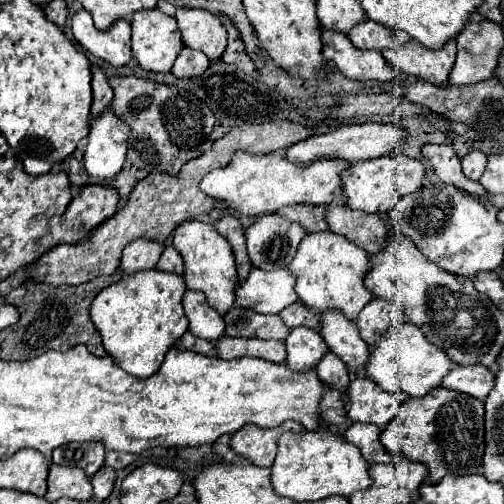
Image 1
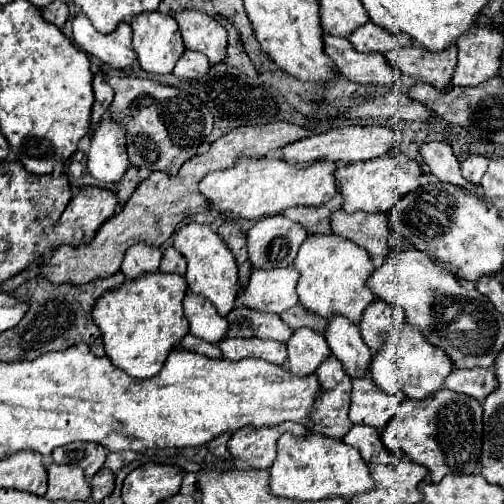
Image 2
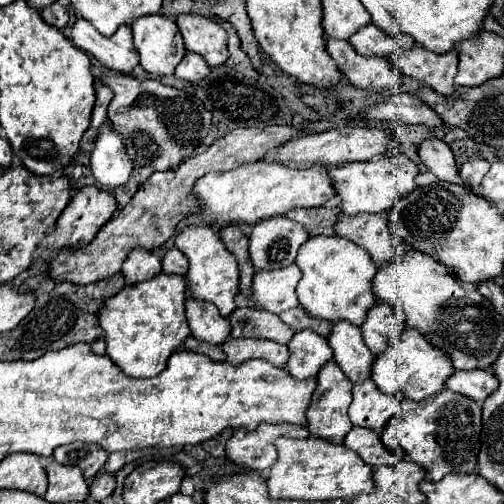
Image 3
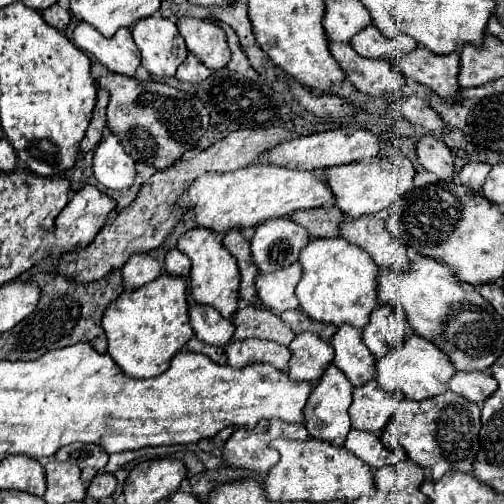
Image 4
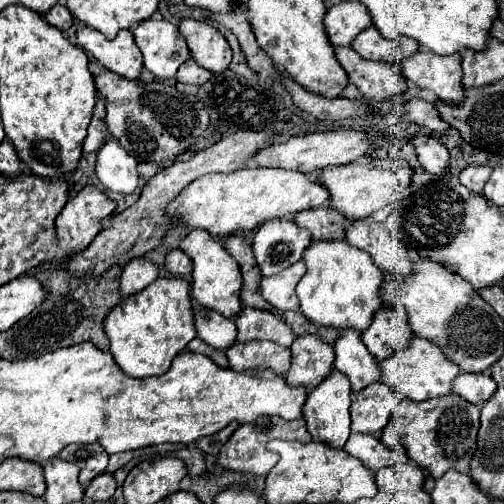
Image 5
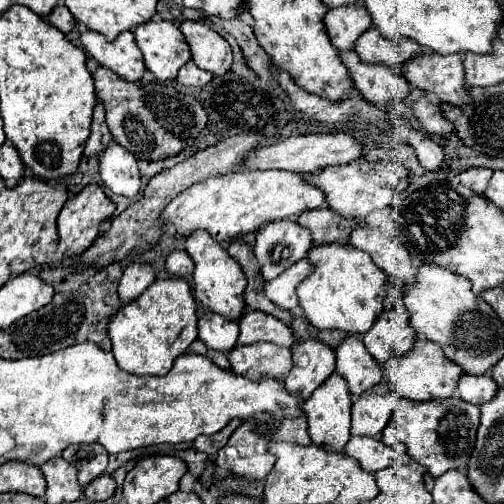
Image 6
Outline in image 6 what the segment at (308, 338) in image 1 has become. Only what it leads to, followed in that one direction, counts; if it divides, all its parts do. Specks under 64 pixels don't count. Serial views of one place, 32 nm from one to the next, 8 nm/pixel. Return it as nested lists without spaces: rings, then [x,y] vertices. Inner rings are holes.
[[[304,340],[292,350],[294,366],[284,378],[284,390],[288,394],[308,400],[310,394],[334,372],[334,352],[318,340]]]

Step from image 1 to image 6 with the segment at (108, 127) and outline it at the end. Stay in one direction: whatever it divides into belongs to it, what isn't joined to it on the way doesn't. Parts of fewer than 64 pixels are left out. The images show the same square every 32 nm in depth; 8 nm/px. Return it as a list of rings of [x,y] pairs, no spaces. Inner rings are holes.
[[[112,142],[110,148],[100,154],[100,176],[104,186],[114,194],[134,198],[140,192],[140,172],[136,158],[116,142]]]

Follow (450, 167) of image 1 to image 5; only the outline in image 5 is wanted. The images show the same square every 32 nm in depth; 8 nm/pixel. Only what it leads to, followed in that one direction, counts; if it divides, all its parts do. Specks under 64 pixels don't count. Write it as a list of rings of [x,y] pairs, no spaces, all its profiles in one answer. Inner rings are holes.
[[[416,132],[416,134],[410,136],[410,142],[414,144],[418,162],[424,166],[426,172],[440,176],[448,170],[448,158],[450,156],[448,156],[448,150],[438,140]]]

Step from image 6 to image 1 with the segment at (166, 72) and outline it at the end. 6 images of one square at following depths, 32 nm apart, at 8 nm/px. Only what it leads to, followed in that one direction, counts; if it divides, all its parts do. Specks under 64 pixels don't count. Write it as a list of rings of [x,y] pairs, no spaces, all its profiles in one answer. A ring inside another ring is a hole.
[[[158,8],[132,18],[132,52],[148,72],[170,72],[184,48],[176,20]]]

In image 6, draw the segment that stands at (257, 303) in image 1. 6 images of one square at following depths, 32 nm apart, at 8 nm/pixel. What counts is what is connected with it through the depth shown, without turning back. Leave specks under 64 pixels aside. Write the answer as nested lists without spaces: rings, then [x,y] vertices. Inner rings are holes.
[[[308,258],[296,262],[292,268],[288,268],[286,272],[282,272],[276,280],[272,282],[266,282],[264,284],[264,292],[266,296],[278,304],[280,308],[286,308],[286,310],[292,310],[296,312],[298,310],[298,296],[296,296],[296,286],[308,278],[312,274],[314,266]]]

